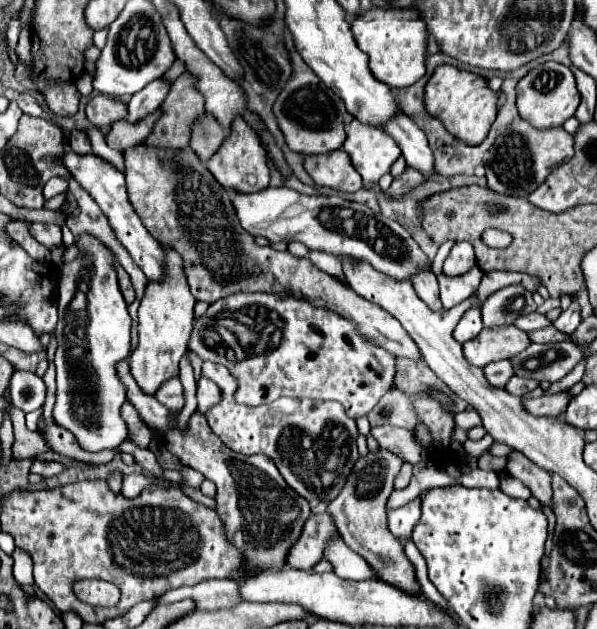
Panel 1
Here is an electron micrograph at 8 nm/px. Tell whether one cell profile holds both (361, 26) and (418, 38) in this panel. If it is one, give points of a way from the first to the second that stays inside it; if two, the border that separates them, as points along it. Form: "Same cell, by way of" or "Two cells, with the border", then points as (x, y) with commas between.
Same cell, by way of (380, 32), (388, 27), (402, 35)

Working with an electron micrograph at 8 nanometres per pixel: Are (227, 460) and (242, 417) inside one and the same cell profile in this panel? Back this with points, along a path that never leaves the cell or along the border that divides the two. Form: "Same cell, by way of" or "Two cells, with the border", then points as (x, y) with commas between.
Two cells, with the border (203, 413), (214, 434), (230, 450), (244, 456), (263, 454), (274, 461), (281, 474)

